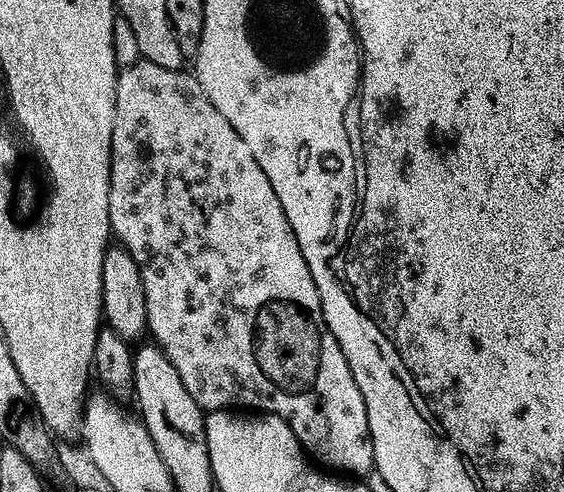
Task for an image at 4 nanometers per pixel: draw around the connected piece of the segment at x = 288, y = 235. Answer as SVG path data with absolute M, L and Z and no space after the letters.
M139 60L119 73L110 145L108 216L113 237L130 253L140 268L140 280L144 280L144 296L148 304L146 328L149 337L154 337L151 339L162 347L172 368L176 368L176 376L180 376L184 388L188 388L188 396L192 396L192 400L196 400L203 411L245 408L250 412L275 414L288 424L288 428L292 428L307 455L327 471L341 472L346 476L366 476L374 470L374 449L364 396L360 396L360 388L356 388L356 380L352 380L352 368L348 368L348 360L344 352L340 352L336 336L332 336L322 320L320 296L316 292L312 272L308 272L304 252L300 252L300 244L296 244L292 224L288 224L288 216L284 216L284 208L280 208L280 200L276 200L276 192L272 192L272 184L268 184L264 168L256 164L256 156L252 156L248 144L240 140L236 128L232 128L232 124L228 124L228 120L216 112L212 100L204 96L204 88L200 88L193 73L185 69L160 68L160 64L145 60Z

